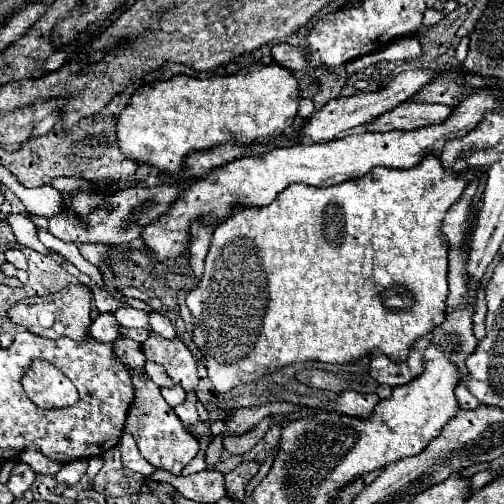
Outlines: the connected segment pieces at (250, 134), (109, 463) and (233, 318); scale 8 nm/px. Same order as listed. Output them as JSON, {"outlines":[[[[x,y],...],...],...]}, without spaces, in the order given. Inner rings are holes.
{"outlines":[[[[277,62],[271,64],[253,64],[229,76],[211,76],[211,78],[193,78],[193,76],[173,76],[163,82],[141,86],[129,100],[127,108],[117,118],[117,138],[119,148],[127,158],[133,158],[137,164],[151,164],[159,172],[179,172],[185,166],[185,156],[193,150],[213,148],[217,144],[235,140],[257,144],[271,140],[273,136],[293,130],[299,110],[299,82]]],[[[117,446],[113,450],[107,450],[107,454],[103,454],[103,468],[91,482],[91,488],[105,496],[125,496],[127,494],[129,482],[127,482],[127,476],[121,464],[121,452]]],[[[425,154],[423,162],[419,166],[397,170],[397,168],[375,168],[369,174],[335,184],[329,188],[315,188],[307,184],[291,184],[287,186],[269,206],[241,206],[237,208],[227,220],[215,226],[209,254],[205,258],[205,274],[199,282],[199,286],[191,292],[187,292],[187,306],[193,312],[195,318],[195,346],[201,350],[209,378],[217,392],[227,392],[233,386],[241,382],[257,380],[269,372],[275,372],[287,364],[293,362],[307,362],[307,360],[319,360],[319,362],[331,362],[331,364],[345,364],[355,362],[361,356],[367,356],[373,352],[373,348],[381,348],[393,362],[403,362],[415,344],[417,338],[427,336],[433,328],[437,328],[445,320],[447,310],[447,258],[449,258],[449,242],[441,234],[441,222],[451,208],[451,204],[461,196],[467,182],[478,182],[478,190],[471,206],[470,227],[474,227],[475,214],[479,208],[482,195],[485,190],[487,172],[481,168],[465,170],[465,172],[453,172],[445,170],[437,154]]]]}

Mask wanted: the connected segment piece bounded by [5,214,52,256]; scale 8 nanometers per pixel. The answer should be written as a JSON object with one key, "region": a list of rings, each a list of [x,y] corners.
{"region":[[[17,214],[5,216],[6,221],[11,225],[16,240],[45,255],[51,256],[52,251],[47,249],[37,236],[36,227],[29,215]]]}

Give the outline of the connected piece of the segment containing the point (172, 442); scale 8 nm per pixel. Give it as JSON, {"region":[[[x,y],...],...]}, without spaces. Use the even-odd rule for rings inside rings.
{"region":[[[119,336],[115,342],[113,342],[113,348],[115,348],[115,358],[127,366],[131,370],[131,380],[133,380],[133,386],[135,386],[135,400],[133,400],[133,406],[127,414],[127,422],[125,422],[125,432],[129,432],[137,446],[139,446],[139,452],[141,456],[155,468],[163,468],[163,470],[169,470],[171,474],[179,476],[181,470],[197,456],[199,452],[199,442],[197,438],[191,438],[191,434],[187,434],[183,430],[183,424],[181,420],[177,418],[177,414],[173,412],[173,408],[163,400],[161,392],[159,392],[159,386],[153,384],[153,380],[145,374],[145,354],[141,350],[141,344],[137,344],[135,340],[127,338],[127,336]]]}

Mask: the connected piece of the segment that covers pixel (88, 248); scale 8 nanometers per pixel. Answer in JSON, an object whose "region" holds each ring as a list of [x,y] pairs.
{"region":[[[79,244],[81,256],[93,266],[99,266],[101,260],[109,254],[109,250],[111,250],[111,246],[107,246],[107,244]]]}

